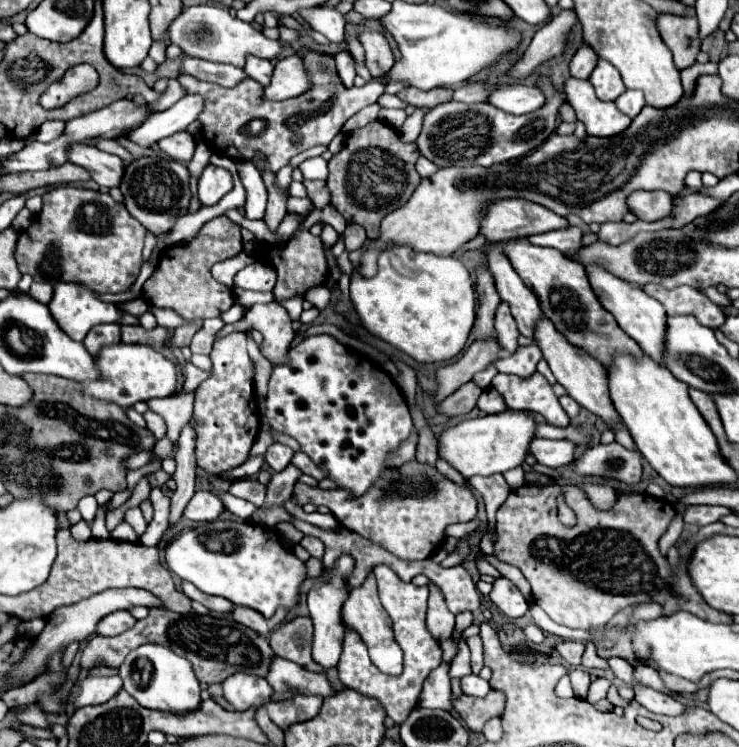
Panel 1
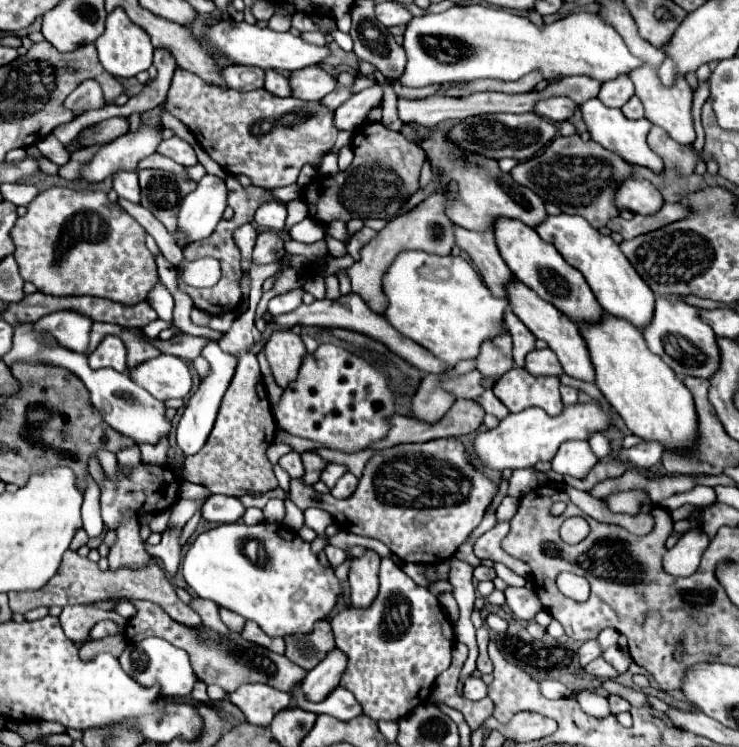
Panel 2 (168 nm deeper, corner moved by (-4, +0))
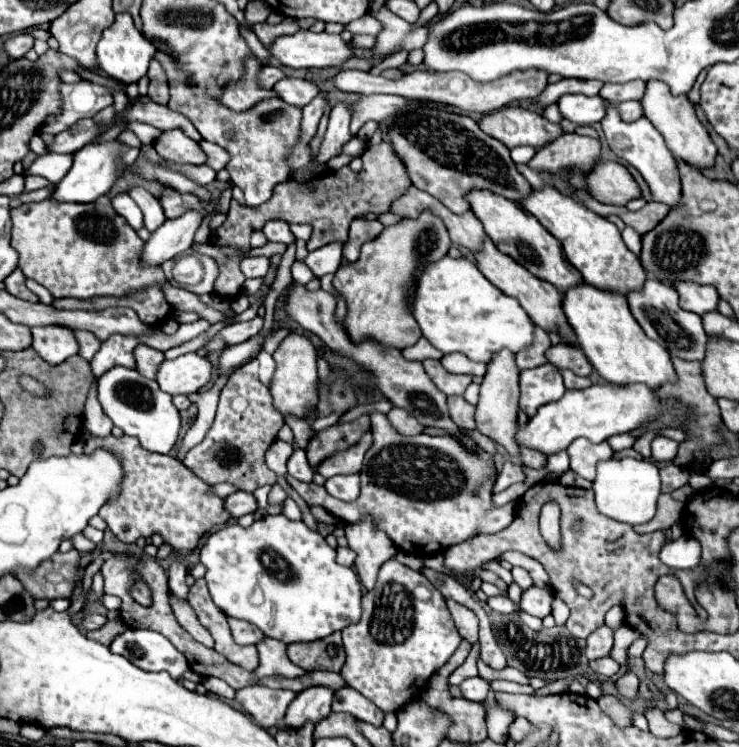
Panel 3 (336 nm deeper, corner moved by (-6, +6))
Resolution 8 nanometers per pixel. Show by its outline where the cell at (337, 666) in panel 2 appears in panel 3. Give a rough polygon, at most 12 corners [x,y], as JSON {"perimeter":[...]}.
{"perimeter":[[305,689],[289,705],[281,727],[301,729],[331,713],[331,689]]}

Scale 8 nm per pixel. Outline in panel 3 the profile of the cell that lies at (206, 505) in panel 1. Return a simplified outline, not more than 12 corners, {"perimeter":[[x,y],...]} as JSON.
{"perimeter":[[237,491],[225,499],[227,511],[239,519],[257,511],[253,493]]}

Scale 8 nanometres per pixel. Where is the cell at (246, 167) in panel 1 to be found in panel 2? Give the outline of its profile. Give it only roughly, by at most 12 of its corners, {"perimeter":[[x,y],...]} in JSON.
{"perimeter":[[265,201],[257,213],[257,225],[281,231],[287,209],[283,201]]}

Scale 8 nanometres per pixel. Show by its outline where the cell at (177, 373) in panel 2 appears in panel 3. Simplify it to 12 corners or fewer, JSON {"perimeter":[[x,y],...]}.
{"perimeter":[[187,353],[163,361],[157,383],[171,395],[205,387],[213,365]]}

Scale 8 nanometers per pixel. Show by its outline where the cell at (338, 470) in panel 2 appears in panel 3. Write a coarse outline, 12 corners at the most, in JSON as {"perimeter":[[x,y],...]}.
{"perimeter":[[371,429],[357,445],[329,455],[317,465],[325,479],[361,471],[373,445]]}

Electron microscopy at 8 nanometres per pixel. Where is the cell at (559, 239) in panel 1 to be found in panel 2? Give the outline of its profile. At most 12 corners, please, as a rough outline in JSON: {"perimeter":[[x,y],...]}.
{"perimeter":[[549,215],[539,237],[609,315],[645,329],[655,293],[609,235]]}

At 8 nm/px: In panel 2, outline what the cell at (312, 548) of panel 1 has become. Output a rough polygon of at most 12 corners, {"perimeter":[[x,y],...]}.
{"perimeter":[[325,545],[331,567],[345,561],[345,553],[333,545]]}

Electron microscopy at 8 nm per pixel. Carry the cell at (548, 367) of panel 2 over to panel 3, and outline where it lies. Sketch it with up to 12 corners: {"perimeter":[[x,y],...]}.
{"perimeter":[[553,345],[547,359],[557,369],[589,375],[593,365],[577,345]]}

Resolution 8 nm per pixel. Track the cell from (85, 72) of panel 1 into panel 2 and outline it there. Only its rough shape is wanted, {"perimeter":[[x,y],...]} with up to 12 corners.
{"perimeter":[[83,81],[63,103],[81,115],[103,107],[101,85]]}

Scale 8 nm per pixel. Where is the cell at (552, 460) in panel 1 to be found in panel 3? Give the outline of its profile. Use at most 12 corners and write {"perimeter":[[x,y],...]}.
{"perimeter":[[587,439],[567,447],[571,469],[593,481],[595,465],[611,459],[607,441],[595,445]]}

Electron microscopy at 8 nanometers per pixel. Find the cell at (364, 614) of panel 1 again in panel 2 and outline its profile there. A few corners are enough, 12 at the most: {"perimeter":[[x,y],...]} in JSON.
{"perimeter":[[379,555],[351,561],[351,607],[367,609],[379,593]]}

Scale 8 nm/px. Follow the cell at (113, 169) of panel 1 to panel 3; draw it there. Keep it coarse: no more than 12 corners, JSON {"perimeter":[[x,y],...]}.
{"perimeter":[[141,187],[129,197],[143,211],[147,231],[159,229],[163,217],[161,203]]}

